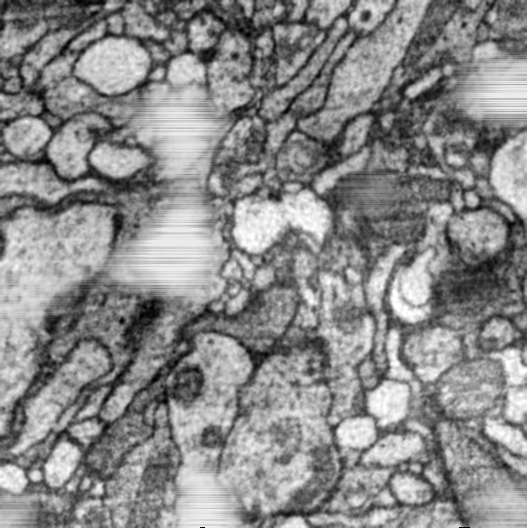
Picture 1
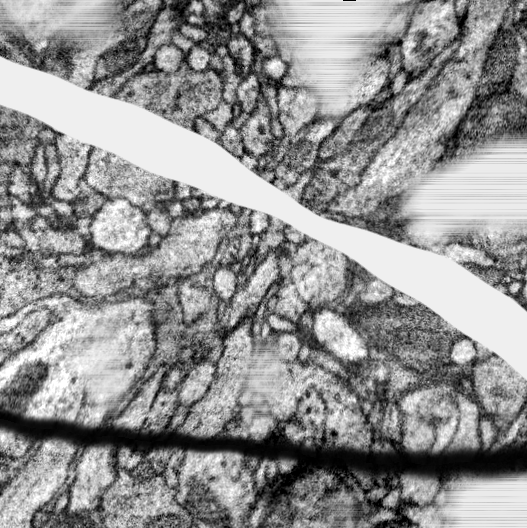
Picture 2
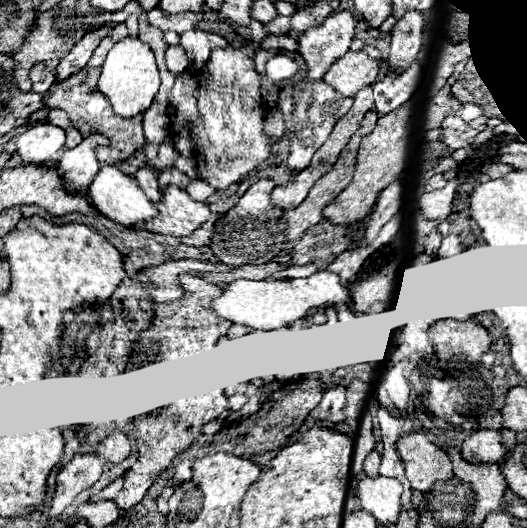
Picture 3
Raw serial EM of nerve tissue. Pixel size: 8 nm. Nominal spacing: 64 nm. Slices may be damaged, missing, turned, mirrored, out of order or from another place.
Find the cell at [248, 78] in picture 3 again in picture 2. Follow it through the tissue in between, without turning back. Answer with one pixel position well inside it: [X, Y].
[258, 138]

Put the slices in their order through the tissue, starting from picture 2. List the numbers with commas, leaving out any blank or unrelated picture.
2, 1, 3

